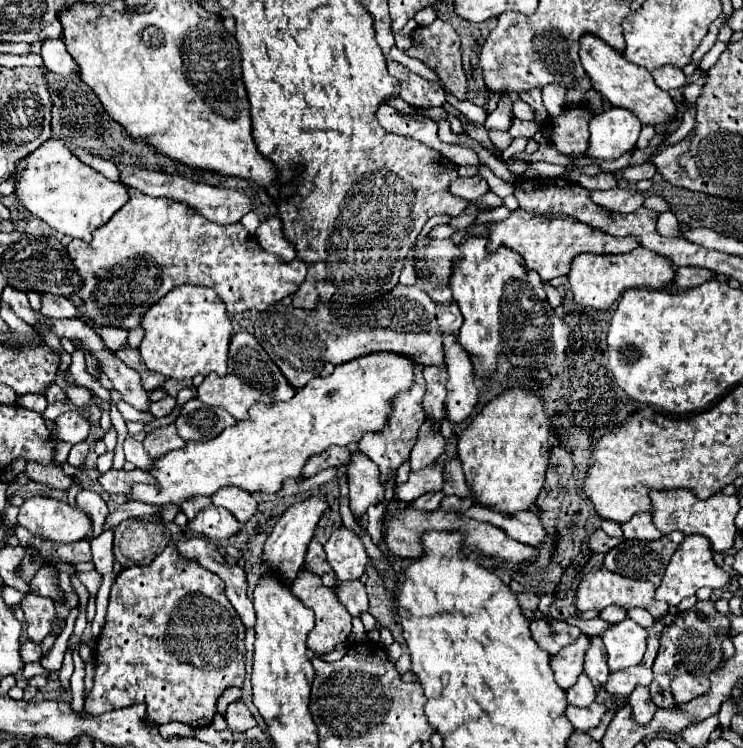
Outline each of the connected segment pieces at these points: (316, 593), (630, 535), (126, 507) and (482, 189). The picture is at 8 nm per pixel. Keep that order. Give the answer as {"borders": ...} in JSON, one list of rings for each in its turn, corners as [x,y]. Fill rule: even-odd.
{"borders":[[[[301,569],[301,573],[295,577],[293,581],[293,593],[305,603],[305,607],[313,609],[315,611],[315,627],[313,631],[307,635],[307,647],[317,653],[317,655],[323,655],[323,653],[329,653],[335,649],[335,645],[347,641],[349,633],[351,633],[351,615],[349,611],[341,605],[341,601],[337,601],[337,595],[331,587],[325,587],[321,577],[315,575],[315,573],[309,573],[307,569]]],[[[637,513],[631,521],[623,523],[623,533],[627,539],[657,539],[663,537],[653,525],[651,513]]],[[[125,501],[123,505],[115,507],[105,521],[105,529],[111,529],[115,525],[119,525],[123,519],[129,517],[139,517],[139,515],[159,515],[161,507],[159,505],[147,505],[147,503],[139,503],[139,501]]],[[[473,175],[473,177],[457,177],[449,191],[457,197],[463,197],[463,199],[469,199],[469,201],[475,201],[479,197],[483,197],[487,191],[489,191],[489,185],[487,181],[481,177],[481,175]]]]}

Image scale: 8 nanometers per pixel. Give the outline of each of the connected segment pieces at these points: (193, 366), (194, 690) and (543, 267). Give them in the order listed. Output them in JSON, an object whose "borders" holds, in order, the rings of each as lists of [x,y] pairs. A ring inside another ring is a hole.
{"borders":[[[[195,285],[175,287],[143,315],[141,327],[145,329],[145,337],[139,345],[139,351],[149,369],[171,379],[193,379],[195,375],[209,375],[211,371],[215,371],[217,375],[227,373],[227,355],[229,355],[229,341],[233,337],[233,325],[231,319],[227,317],[223,301],[217,297],[213,289]]],[[[171,541],[165,551],[147,567],[123,569],[109,595],[107,621],[97,637],[97,673],[93,689],[85,699],[89,715],[129,707],[135,703],[147,705],[147,719],[153,723],[181,721],[193,727],[209,725],[215,715],[219,695],[227,687],[243,687],[245,679],[245,627],[237,611],[225,597],[225,583],[217,573],[203,569],[199,561],[181,557]]],[[[523,209],[511,211],[511,215],[505,221],[497,221],[491,225],[489,233],[489,251],[495,251],[501,245],[509,245],[509,249],[523,255],[527,269],[535,269],[543,281],[551,281],[555,277],[569,273],[569,263],[573,257],[581,253],[629,253],[631,249],[639,247],[637,237],[613,237],[605,231],[599,231],[597,227],[591,227],[587,223],[575,221],[571,217],[555,217],[555,215],[535,215],[527,213]]]]}

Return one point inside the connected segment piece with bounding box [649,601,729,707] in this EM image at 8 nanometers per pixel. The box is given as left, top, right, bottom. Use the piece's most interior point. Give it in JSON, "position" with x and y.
{"position":[692,643]}

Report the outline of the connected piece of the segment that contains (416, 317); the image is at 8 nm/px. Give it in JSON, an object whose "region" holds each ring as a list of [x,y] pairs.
{"region":[[[397,283],[389,293],[385,293],[385,297],[379,297],[379,299],[373,299],[361,305],[343,305],[337,301],[319,301],[317,309],[297,309],[297,307],[273,305],[267,311],[257,315],[257,319],[253,321],[253,331],[255,331],[253,335],[257,337],[259,345],[267,351],[267,355],[275,361],[275,365],[281,367],[287,381],[293,387],[303,387],[313,377],[319,375],[325,363],[341,365],[355,357],[377,353],[377,351],[403,353],[403,355],[413,357],[415,361],[421,361],[421,365],[435,365],[441,369],[445,367],[443,335],[457,335],[461,323],[463,323],[463,315],[455,303],[443,309],[435,305],[435,301],[431,301],[429,295],[417,285]]]}

